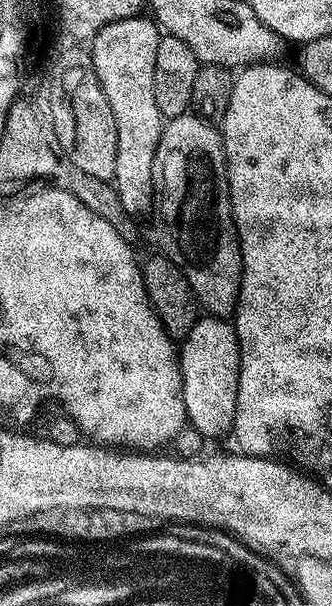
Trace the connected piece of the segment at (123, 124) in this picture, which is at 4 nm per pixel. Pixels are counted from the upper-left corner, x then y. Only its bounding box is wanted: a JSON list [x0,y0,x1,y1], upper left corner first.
[89,16,165,216]

